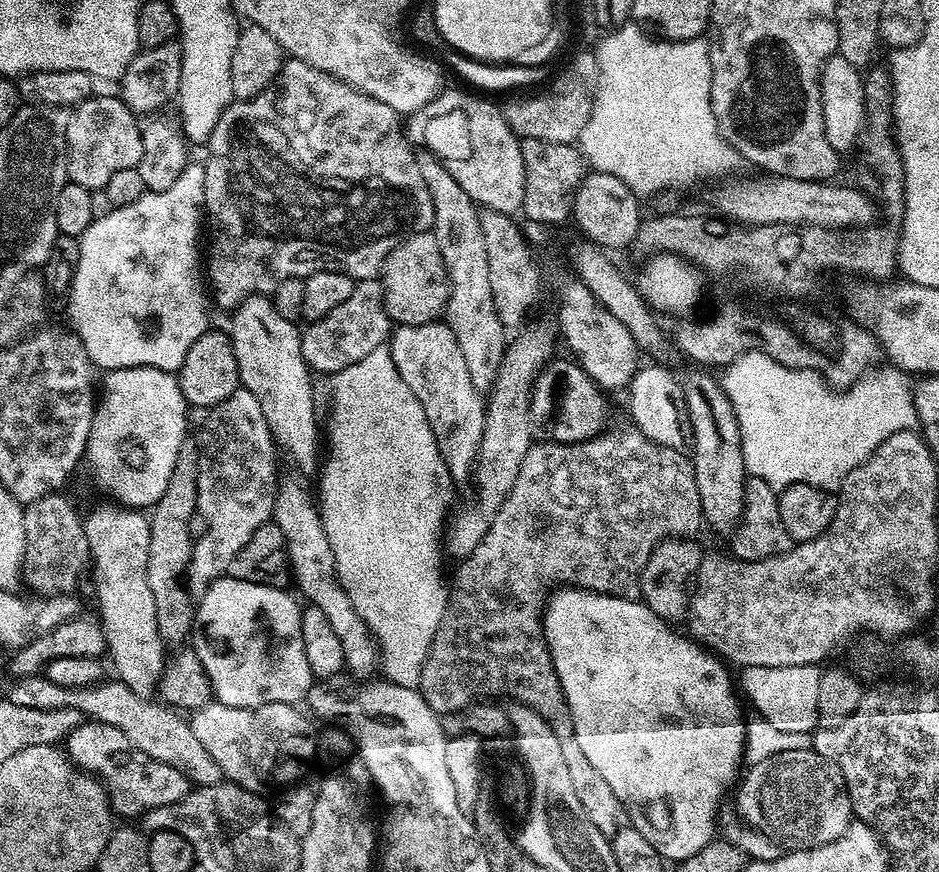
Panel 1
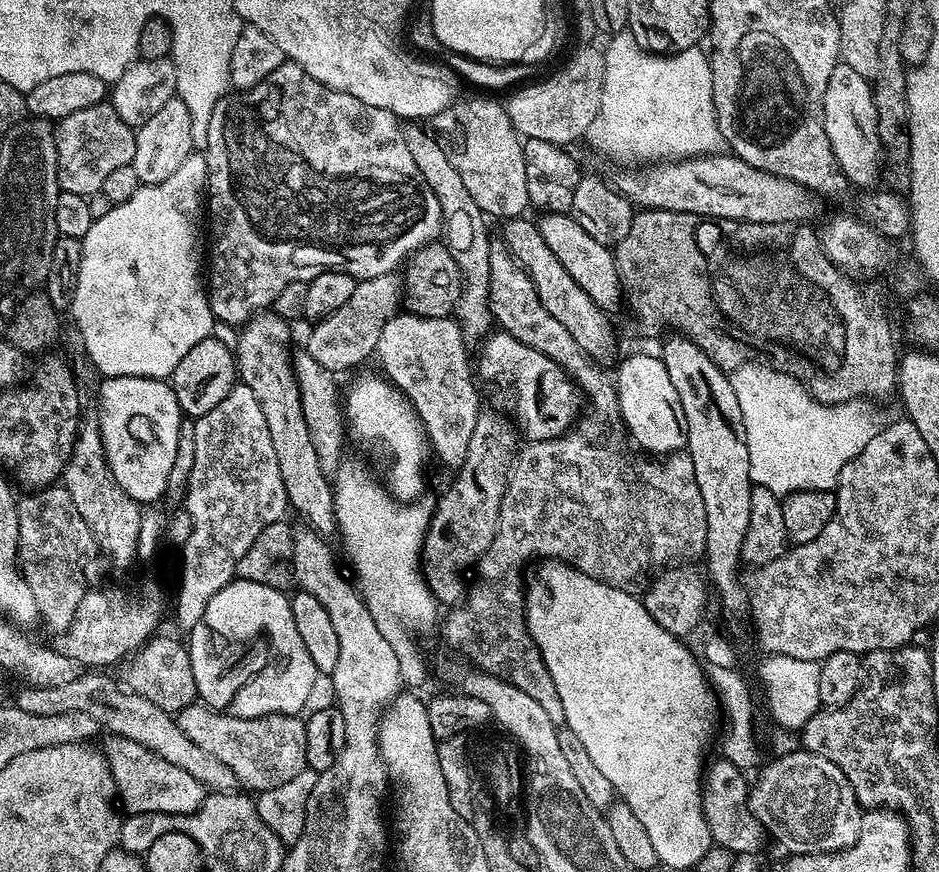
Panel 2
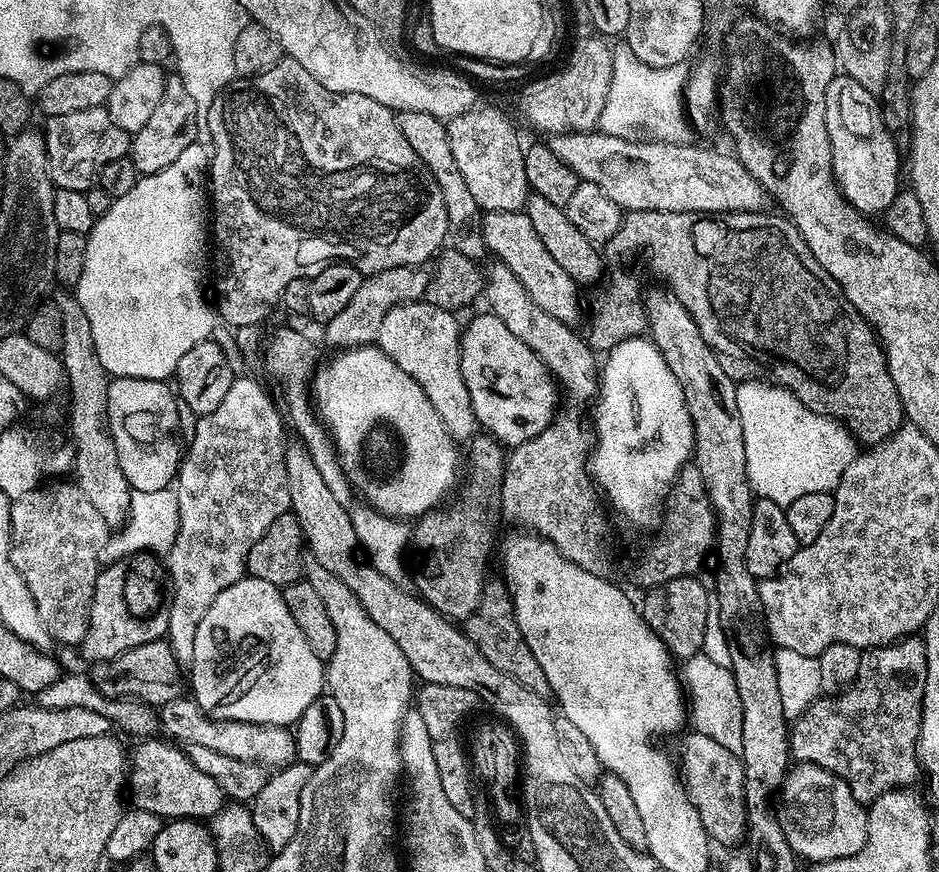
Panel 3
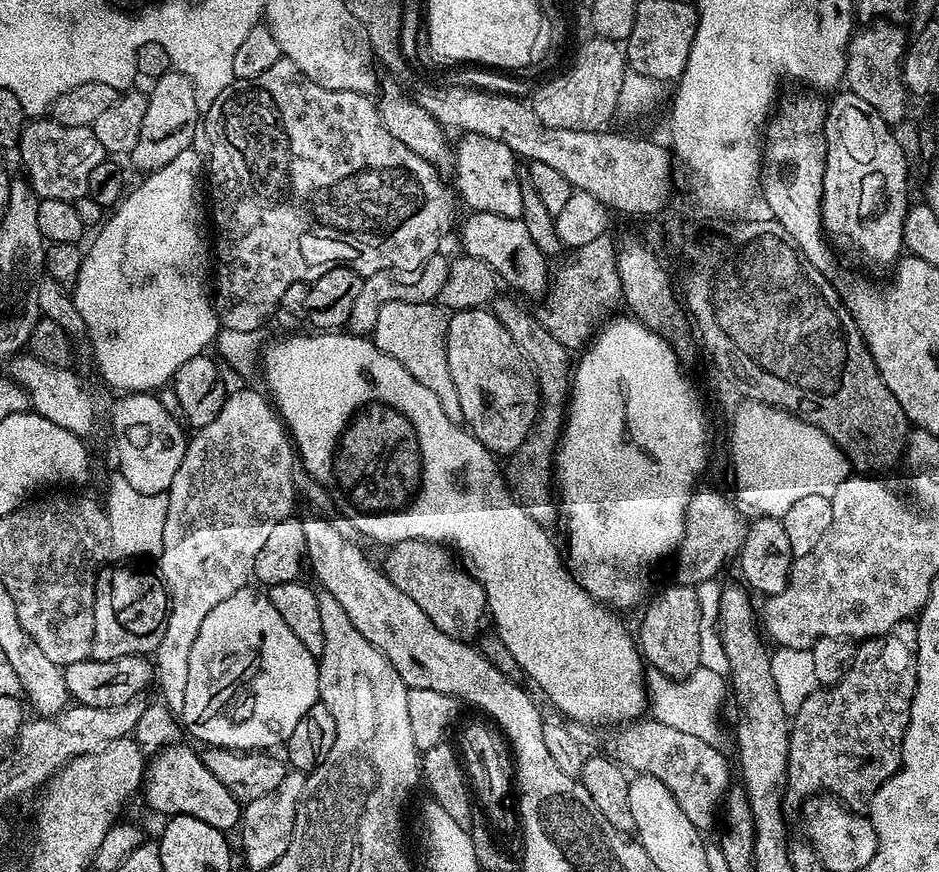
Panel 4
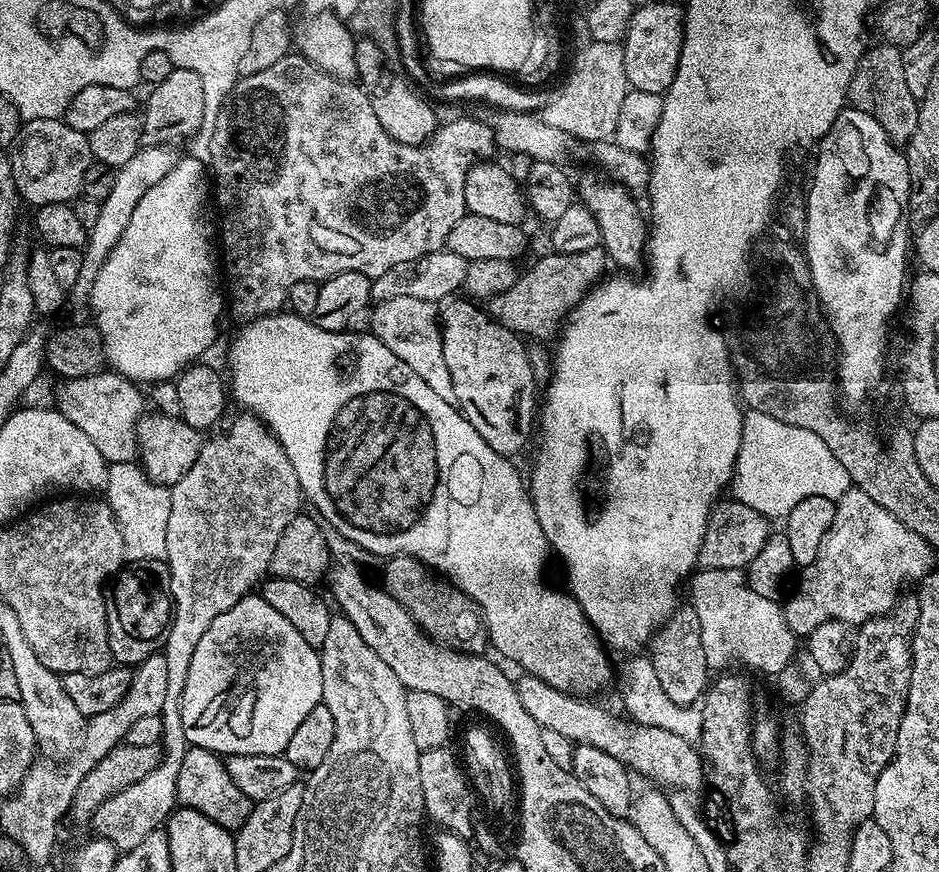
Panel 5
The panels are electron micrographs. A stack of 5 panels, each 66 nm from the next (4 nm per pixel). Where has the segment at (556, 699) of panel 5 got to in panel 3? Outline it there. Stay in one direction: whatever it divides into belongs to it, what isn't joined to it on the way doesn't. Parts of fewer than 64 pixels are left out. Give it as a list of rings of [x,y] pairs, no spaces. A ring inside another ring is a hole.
[[[690,732],[684,737],[676,762],[679,777],[688,801],[698,812],[703,829],[711,843],[730,848],[742,844],[747,835],[747,808],[745,806],[745,776],[740,759],[712,739]]]

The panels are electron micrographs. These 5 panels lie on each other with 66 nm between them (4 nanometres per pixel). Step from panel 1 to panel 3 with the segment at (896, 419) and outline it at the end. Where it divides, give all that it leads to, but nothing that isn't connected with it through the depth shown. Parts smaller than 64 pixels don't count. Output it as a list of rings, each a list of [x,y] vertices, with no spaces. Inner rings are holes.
[[[760,378],[746,380],[736,384],[736,405],[746,448],[746,474],[759,499],[786,506],[794,498],[802,498],[802,494],[832,492],[840,485],[846,466],[858,455],[858,441],[841,421],[812,412],[788,388]]]

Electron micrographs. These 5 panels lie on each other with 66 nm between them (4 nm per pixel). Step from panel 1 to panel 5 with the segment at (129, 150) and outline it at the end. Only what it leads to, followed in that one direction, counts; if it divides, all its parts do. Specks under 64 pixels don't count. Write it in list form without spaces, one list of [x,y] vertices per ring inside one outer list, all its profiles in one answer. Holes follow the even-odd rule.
[[[34,118],[21,123],[20,133],[10,152],[16,194],[31,206],[67,204],[81,195],[82,178],[94,162],[89,137],[57,118]]]

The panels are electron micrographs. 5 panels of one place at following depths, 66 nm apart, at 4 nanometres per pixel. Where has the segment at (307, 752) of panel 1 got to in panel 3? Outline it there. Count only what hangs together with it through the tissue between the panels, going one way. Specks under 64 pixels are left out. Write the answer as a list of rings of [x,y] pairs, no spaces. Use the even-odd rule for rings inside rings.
[[[181,698],[169,704],[159,705],[158,728],[160,732],[165,732],[163,735],[169,741],[177,745],[195,743],[197,749],[216,750],[236,761],[254,764],[266,770],[279,770],[295,763],[296,760],[295,735],[289,729],[279,725],[209,721],[202,712],[198,711],[196,701],[191,698]]]

